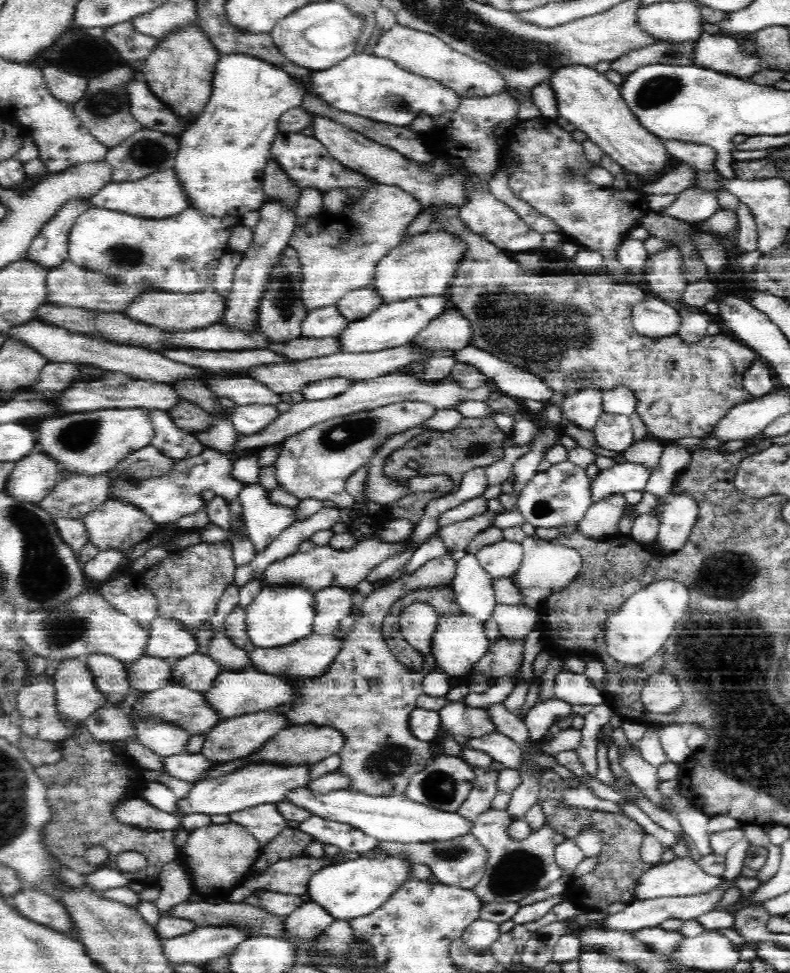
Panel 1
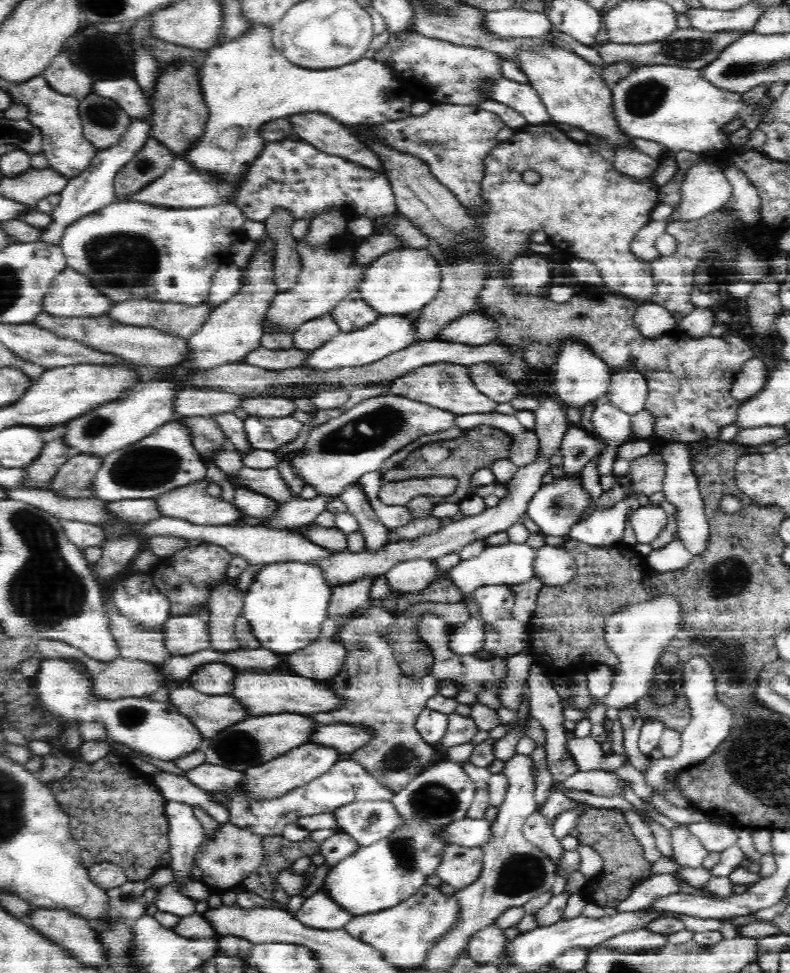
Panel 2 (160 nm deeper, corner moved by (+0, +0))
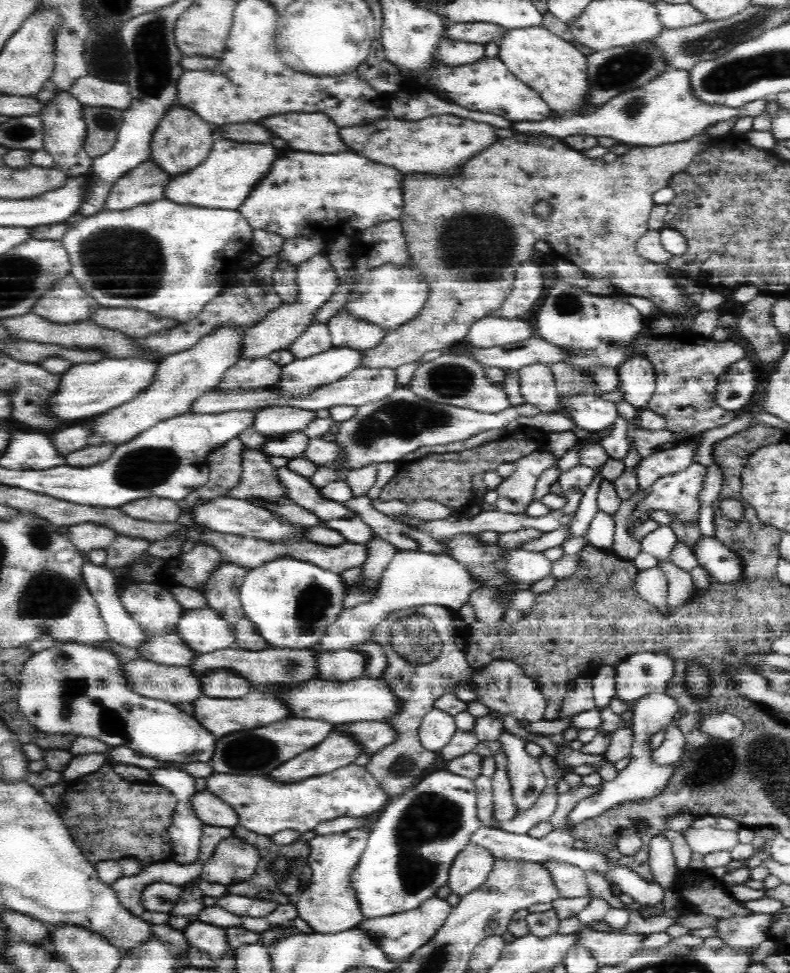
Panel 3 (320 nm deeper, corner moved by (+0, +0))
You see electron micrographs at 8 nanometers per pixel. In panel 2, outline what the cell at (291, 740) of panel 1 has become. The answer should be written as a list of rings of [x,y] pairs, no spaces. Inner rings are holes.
[[[332,723],[318,725],[311,732],[307,742],[317,746],[324,746],[331,750],[336,750],[340,754],[354,752],[355,749],[362,748],[367,744],[369,732],[360,726],[353,726],[350,723]]]

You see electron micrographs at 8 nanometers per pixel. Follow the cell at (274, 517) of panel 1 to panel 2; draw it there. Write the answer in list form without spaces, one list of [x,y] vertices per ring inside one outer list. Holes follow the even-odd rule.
[[[320,496],[304,500],[297,499],[286,503],[278,503],[278,513],[264,518],[266,527],[270,529],[295,529],[313,523],[315,518],[327,510],[327,504],[337,496]]]

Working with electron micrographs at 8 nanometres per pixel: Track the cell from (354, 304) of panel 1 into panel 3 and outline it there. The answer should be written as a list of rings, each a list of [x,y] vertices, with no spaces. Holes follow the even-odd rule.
[[[341,309],[327,322],[332,337],[333,348],[351,348],[366,351],[374,348],[384,338],[387,331],[378,324],[370,324],[348,311]]]

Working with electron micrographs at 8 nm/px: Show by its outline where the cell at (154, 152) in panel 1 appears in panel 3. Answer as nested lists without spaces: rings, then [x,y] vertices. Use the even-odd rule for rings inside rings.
[[[149,159],[127,172],[113,184],[109,198],[101,210],[128,209],[138,204],[164,199],[163,188],[170,181],[168,172]]]

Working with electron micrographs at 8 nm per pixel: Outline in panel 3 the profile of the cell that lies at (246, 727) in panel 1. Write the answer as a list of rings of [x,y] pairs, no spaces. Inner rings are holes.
[[[290,716],[284,717],[283,720],[272,721],[268,725],[239,729],[217,738],[210,764],[215,772],[266,777],[272,769],[278,768],[284,761],[320,744],[330,734],[330,728],[332,723],[322,719]]]

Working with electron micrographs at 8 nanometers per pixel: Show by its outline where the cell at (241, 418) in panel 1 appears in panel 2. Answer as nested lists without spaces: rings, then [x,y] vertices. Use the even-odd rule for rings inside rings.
[[[248,416],[245,422],[247,440],[253,449],[278,450],[294,443],[302,432],[302,423],[296,418],[264,418]]]

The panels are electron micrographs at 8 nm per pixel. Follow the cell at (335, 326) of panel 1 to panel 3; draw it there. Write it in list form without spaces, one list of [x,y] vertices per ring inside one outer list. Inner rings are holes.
[[[323,321],[320,324],[313,322],[289,346],[294,359],[303,360],[321,354],[332,347],[332,337],[329,325]]]

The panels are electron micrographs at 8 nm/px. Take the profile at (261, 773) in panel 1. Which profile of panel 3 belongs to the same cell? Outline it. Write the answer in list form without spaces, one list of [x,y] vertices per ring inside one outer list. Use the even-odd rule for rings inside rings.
[[[332,732],[314,748],[284,761],[269,773],[273,782],[298,783],[313,776],[325,775],[343,765],[354,763],[364,754],[362,745],[356,740],[346,740],[349,736]]]

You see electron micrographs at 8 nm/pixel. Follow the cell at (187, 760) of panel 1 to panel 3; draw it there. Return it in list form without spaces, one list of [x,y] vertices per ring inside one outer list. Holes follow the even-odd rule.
[[[343,765],[325,775],[310,777],[298,783],[273,782],[269,776],[238,775],[214,772],[207,778],[207,789],[220,797],[238,814],[238,824],[249,831],[268,837],[282,830],[300,833],[315,831],[320,822],[342,817],[360,817],[381,811],[389,802],[389,793],[366,766]]]

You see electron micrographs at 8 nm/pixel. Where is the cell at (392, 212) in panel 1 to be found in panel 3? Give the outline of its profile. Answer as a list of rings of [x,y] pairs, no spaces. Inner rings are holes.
[[[325,252],[316,254],[299,264],[296,269],[298,296],[294,301],[280,303],[244,332],[244,351],[241,360],[269,358],[274,352],[286,350],[314,320],[314,314],[329,302],[338,288],[334,284],[334,267],[326,260]]]

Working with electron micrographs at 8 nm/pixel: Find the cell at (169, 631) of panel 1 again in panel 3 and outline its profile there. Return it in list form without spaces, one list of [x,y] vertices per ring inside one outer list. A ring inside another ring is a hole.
[[[210,607],[186,610],[179,617],[175,630],[183,643],[197,653],[231,648],[236,641],[234,628],[227,626],[222,615]]]

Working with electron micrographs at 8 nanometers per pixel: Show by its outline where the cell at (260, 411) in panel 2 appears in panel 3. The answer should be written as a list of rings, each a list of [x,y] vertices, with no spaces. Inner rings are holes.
[[[268,407],[254,413],[254,430],[266,439],[288,435],[292,432],[305,432],[317,418],[314,411],[296,407]]]

